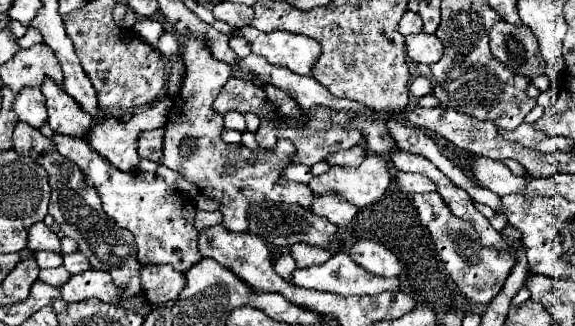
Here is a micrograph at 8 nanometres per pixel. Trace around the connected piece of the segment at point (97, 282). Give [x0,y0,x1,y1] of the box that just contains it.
[60,268,122,304]

